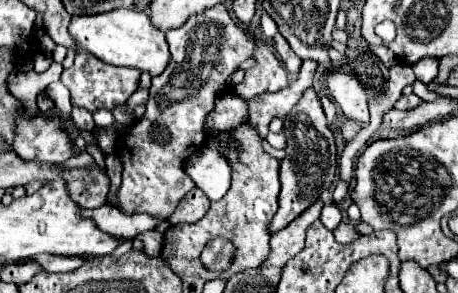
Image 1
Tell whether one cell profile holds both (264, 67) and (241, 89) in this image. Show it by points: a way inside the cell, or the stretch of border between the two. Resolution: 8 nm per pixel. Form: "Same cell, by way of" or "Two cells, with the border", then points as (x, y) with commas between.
Same cell, by way of (260, 87)

